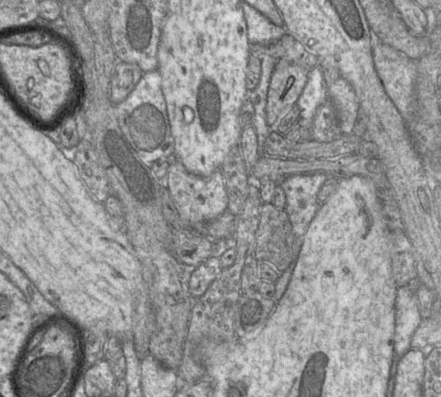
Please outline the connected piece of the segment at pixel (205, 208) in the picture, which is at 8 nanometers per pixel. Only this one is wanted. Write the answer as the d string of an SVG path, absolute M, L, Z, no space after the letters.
M173 158L170 160L164 186L167 187L181 219L190 228L200 228L202 224L216 219L227 210L228 199L220 169L210 176L201 177L189 173L179 160Z

